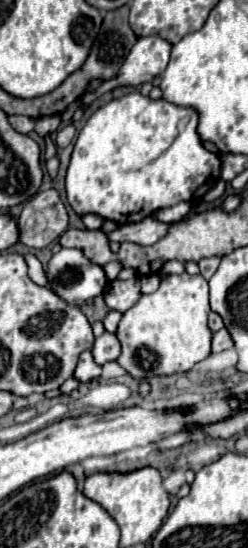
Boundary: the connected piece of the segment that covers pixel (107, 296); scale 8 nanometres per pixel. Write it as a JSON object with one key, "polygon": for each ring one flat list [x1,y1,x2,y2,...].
{"polygon":[[138,278,126,280,126,282,124,280,114,280,114,282,110,282,110,286,104,292,104,300,112,310,126,312,128,308,132,308,138,302,140,294,142,292,140,292]]}

